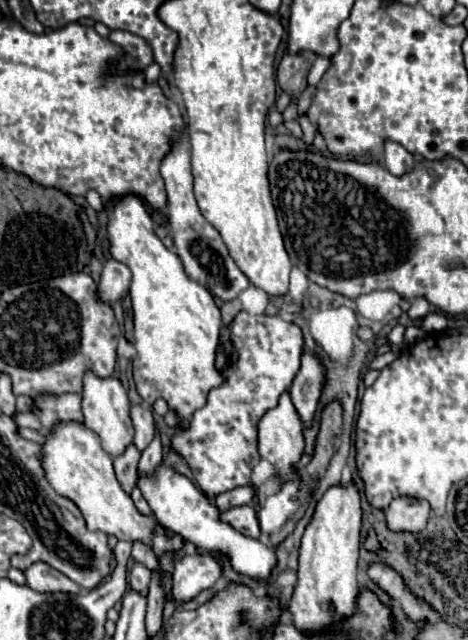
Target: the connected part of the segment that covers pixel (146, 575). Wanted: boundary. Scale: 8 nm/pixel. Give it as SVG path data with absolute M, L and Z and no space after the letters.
M134 562L128 578L130 578L130 588L132 588L132 590L140 590L140 594L148 596L148 594L146 594L146 592L148 592L148 582L150 582L150 578L152 578L152 574L150 574L148 568L144 568L142 564Z

